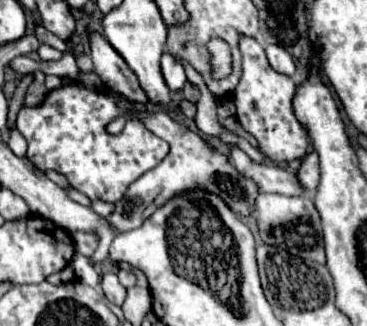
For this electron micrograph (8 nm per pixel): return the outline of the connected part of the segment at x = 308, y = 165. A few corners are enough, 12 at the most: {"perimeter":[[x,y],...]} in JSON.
{"perimeter":[[319,156],[303,158],[297,178],[307,192],[319,184]]}

